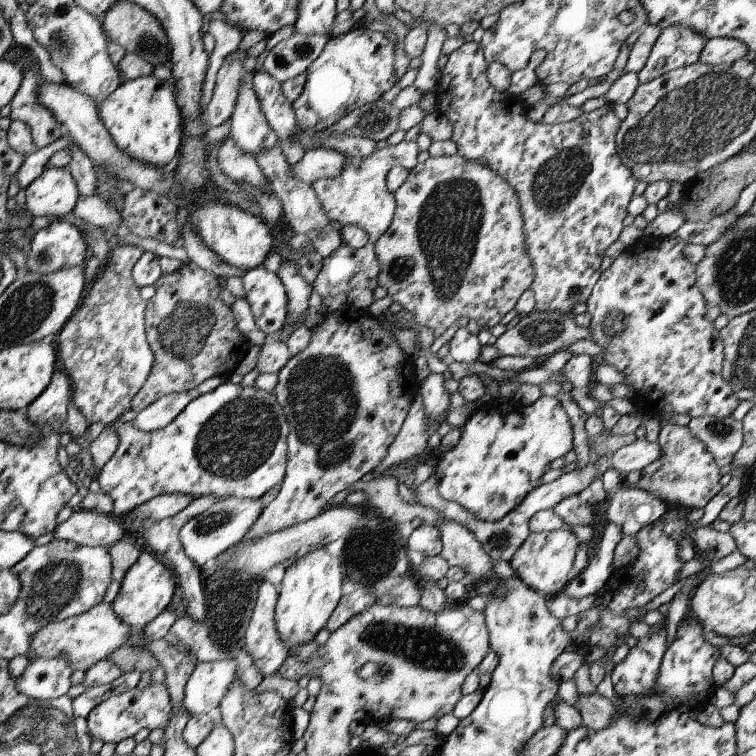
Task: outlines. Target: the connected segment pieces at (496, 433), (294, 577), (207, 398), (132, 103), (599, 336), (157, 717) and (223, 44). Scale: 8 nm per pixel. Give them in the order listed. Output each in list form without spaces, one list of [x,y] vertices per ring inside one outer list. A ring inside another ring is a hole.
[[[541,396],[529,406],[515,406],[503,414],[479,406],[461,430],[459,442],[445,454],[425,448],[425,456],[435,454],[437,490],[445,500],[457,502],[463,510],[471,512],[477,520],[499,522],[505,514],[515,510],[523,498],[541,484],[545,468],[559,456],[565,456],[573,446],[571,424],[555,398]]]
[[[325,546],[313,548],[311,552],[305,552],[301,558],[293,558],[283,574],[281,590],[275,604],[275,628],[283,644],[287,646],[289,654],[295,646],[307,644],[313,640],[313,636],[327,626],[327,620],[331,618],[335,606],[341,600],[341,584],[345,582],[341,558],[329,554]]]
[[[229,380],[223,382],[221,386],[217,386],[213,392],[209,394],[203,394],[195,400],[191,400],[165,428],[161,430],[153,430],[153,432],[143,432],[139,428],[133,426],[133,422],[119,422],[115,420],[113,424],[113,430],[117,432],[117,438],[119,438],[119,444],[117,444],[117,450],[113,452],[113,456],[105,462],[105,466],[97,472],[97,482],[99,482],[99,488],[103,494],[107,494],[113,502],[113,510],[111,510],[111,516],[113,518],[123,518],[127,516],[131,510],[135,510],[137,506],[149,502],[151,498],[155,496],[163,496],[163,494],[183,494],[183,496],[191,496],[191,500],[197,500],[197,498],[231,498],[231,496],[237,496],[237,498],[261,498],[271,486],[275,484],[281,484],[283,482],[283,476],[285,476],[285,468],[287,468],[287,436],[289,436],[289,426],[287,426],[287,418],[275,398],[275,394],[271,392],[265,392],[265,390],[257,390],[253,386],[239,386],[239,384],[231,384]]]
[[[153,74],[121,82],[121,86],[101,102],[97,114],[115,148],[119,152],[125,152],[131,160],[161,170],[169,160],[173,160],[175,154],[179,154],[183,134],[181,110],[175,102],[173,88],[153,78]]]
[[[669,234],[669,236],[659,238],[659,240],[649,238],[649,236],[641,236],[635,244],[631,244],[629,248],[625,248],[625,250],[611,262],[611,266],[601,272],[597,284],[595,284],[593,290],[591,290],[589,300],[585,302],[585,304],[587,304],[587,312],[589,312],[589,316],[591,316],[591,324],[589,324],[591,340],[603,350],[603,362],[609,364],[609,366],[613,366],[619,374],[625,376],[621,384],[625,384],[625,388],[629,388],[631,396],[637,396],[637,398],[643,396],[643,402],[645,402],[647,412],[649,412],[651,418],[661,420],[665,414],[671,414],[671,416],[675,416],[675,414],[685,414],[685,416],[689,416],[691,420],[693,420],[693,418],[729,418],[731,412],[737,408],[737,404],[739,404],[741,400],[733,394],[733,390],[729,388],[729,384],[727,384],[725,378],[721,376],[723,358],[725,358],[725,356],[723,356],[723,342],[721,342],[721,338],[719,338],[719,330],[715,330],[715,328],[711,326],[713,322],[707,322],[707,320],[705,320],[707,302],[705,302],[703,294],[701,294],[699,288],[697,288],[697,276],[695,276],[695,268],[697,268],[697,266],[693,266],[693,264],[687,262],[687,258],[683,256],[683,248],[685,248],[685,242],[679,240],[677,234]],[[611,310],[619,310],[619,312],[627,318],[625,330],[623,330],[621,334],[613,336],[613,338],[609,338],[609,336],[605,334],[605,328],[603,328],[603,324],[601,324],[601,322],[603,322],[603,316],[605,316],[607,312],[611,312]]]
[[[147,684],[145,688],[133,688],[125,694],[119,696],[111,696],[107,700],[103,700],[101,704],[97,704],[87,720],[87,732],[91,736],[91,740],[101,740],[103,744],[119,744],[121,740],[129,740],[135,736],[137,730],[147,728],[147,730],[163,730],[169,720],[171,720],[171,698],[169,698],[169,690],[165,688],[165,684]]]
[[[211,20],[207,26],[207,34],[211,34],[213,36],[213,40],[215,40],[215,48],[213,48],[213,52],[209,54],[209,68],[207,68],[207,74],[205,74],[205,80],[203,80],[203,96],[201,96],[201,106],[205,108],[207,104],[209,104],[209,100],[211,100],[211,92],[213,92],[213,88],[215,88],[215,78],[217,78],[217,72],[219,72],[219,68],[223,66],[223,62],[225,62],[225,58],[233,52],[233,50],[237,50],[237,46],[239,46],[239,42],[241,42],[241,38],[243,38],[243,32],[241,30],[237,30],[235,26],[229,26],[227,22],[223,22],[223,20]]]

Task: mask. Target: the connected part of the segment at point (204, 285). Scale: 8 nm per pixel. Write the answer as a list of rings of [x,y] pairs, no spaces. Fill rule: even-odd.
[[[183,264],[153,284],[155,294],[145,308],[145,332],[155,360],[149,378],[131,400],[131,410],[139,414],[163,396],[187,392],[215,376],[227,378],[245,358],[251,344],[237,332],[231,310],[219,300],[221,286],[215,274],[197,264]]]

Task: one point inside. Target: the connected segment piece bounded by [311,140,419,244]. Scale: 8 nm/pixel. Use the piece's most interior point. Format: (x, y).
(358, 196)

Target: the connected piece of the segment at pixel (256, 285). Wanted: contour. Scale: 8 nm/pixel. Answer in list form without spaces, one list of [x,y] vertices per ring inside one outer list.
[[[259,266],[259,268],[247,270],[241,282],[245,290],[245,300],[251,308],[257,330],[261,330],[265,336],[269,332],[279,334],[289,316],[287,292],[279,276]]]

